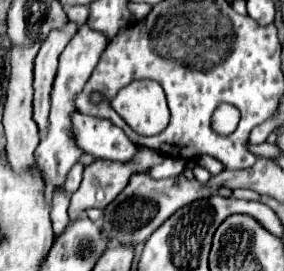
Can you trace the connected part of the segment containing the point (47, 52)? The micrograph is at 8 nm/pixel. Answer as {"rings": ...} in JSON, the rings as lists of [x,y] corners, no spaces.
{"rings":[[[68,21],[66,27],[58,31],[50,31],[50,37],[46,37],[46,43],[42,43],[36,61],[34,61],[34,121],[40,129],[40,137],[48,131],[48,113],[50,113],[50,91],[52,81],[56,77],[58,69],[58,57],[62,49],[68,45],[68,41],[74,37],[78,25]]]}

